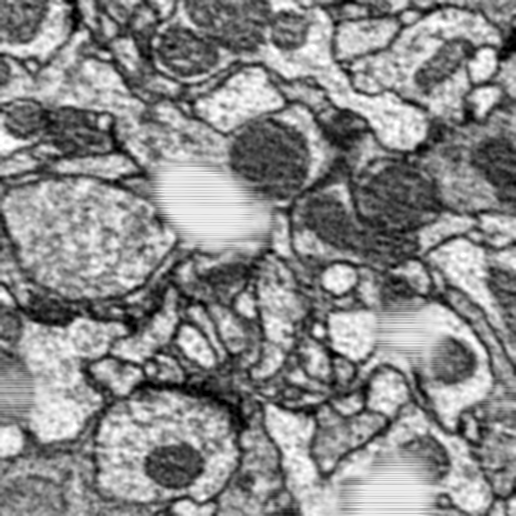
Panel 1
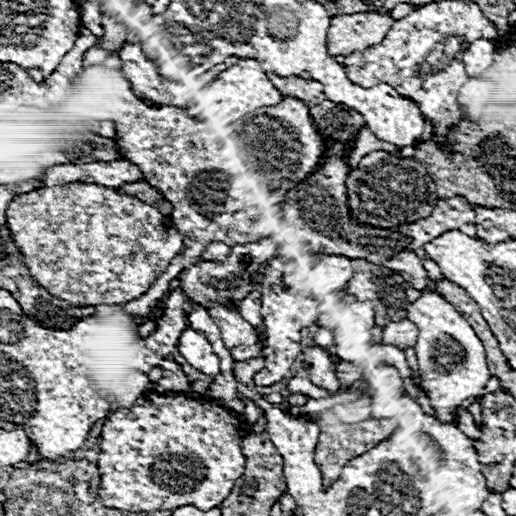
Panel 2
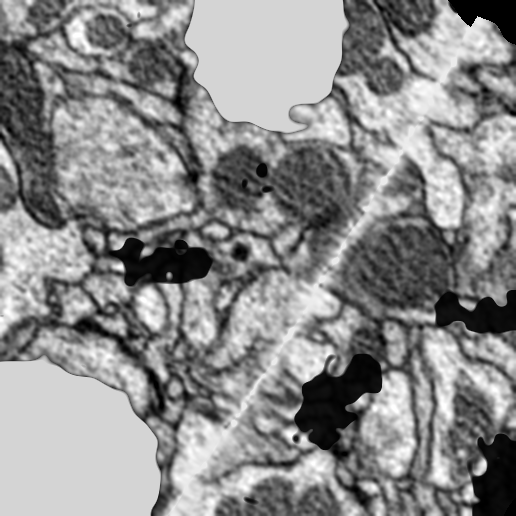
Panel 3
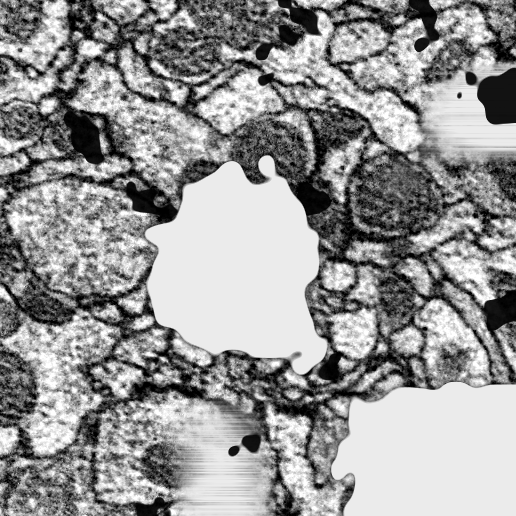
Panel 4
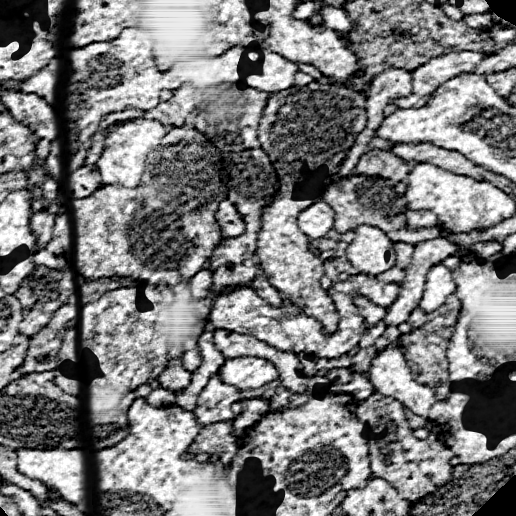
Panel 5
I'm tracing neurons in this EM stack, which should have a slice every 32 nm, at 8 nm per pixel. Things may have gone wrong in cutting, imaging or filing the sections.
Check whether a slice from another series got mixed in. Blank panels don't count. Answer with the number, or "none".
none

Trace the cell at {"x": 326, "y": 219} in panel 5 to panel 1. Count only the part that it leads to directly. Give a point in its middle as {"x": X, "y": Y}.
{"x": 338, "y": 279}

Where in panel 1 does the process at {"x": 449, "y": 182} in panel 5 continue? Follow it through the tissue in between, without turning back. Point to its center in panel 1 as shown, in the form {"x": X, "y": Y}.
{"x": 453, "y": 378}

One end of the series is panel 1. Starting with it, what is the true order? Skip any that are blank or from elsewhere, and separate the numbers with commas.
1, 2, 4, 3, 5

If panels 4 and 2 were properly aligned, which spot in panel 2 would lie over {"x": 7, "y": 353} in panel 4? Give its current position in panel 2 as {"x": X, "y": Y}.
{"x": 12, "y": 359}

